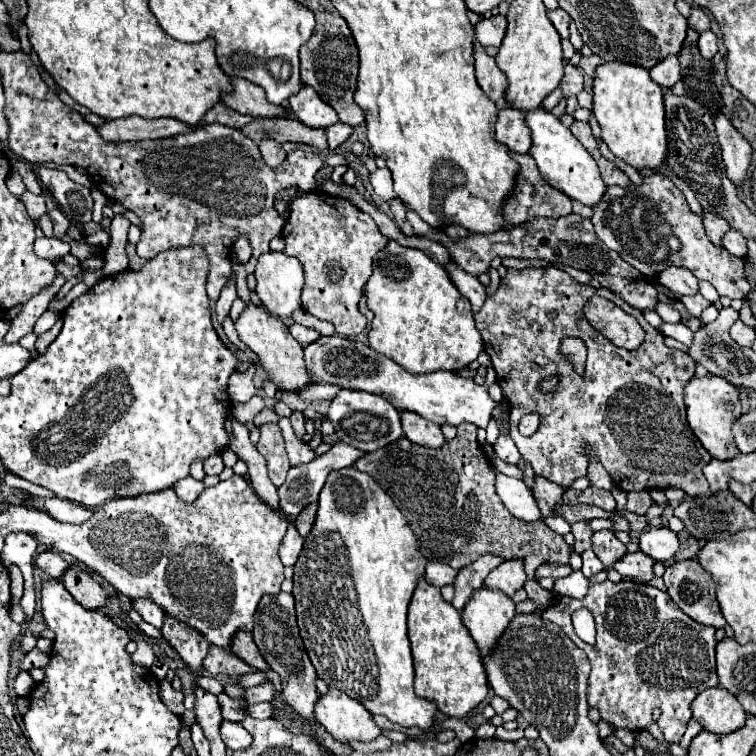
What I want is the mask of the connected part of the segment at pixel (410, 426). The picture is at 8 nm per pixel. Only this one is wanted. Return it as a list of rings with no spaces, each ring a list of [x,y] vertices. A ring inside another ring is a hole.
[[[401,412],[401,422],[403,422],[405,436],[419,446],[439,448],[445,442],[439,424],[425,420],[423,416],[419,416],[415,412]]]

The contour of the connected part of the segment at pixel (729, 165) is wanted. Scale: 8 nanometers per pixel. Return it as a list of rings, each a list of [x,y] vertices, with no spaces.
[[[723,114],[715,118],[715,132],[723,150],[727,176],[735,186],[741,186],[747,180],[747,168],[751,164],[751,144],[733,128],[733,124]]]

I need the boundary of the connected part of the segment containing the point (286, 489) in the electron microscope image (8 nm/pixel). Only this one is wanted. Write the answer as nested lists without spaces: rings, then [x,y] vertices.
[[[335,444],[329,452],[317,456],[315,460],[307,464],[293,466],[287,474],[287,480],[279,488],[281,508],[283,512],[295,520],[295,516],[311,502],[317,502],[319,492],[329,476],[329,472],[337,468],[351,466],[357,456],[363,456],[365,452],[351,448],[347,444]]]

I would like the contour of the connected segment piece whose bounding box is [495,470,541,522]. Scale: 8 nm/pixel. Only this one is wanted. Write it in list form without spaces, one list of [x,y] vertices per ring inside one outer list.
[[[497,472],[495,478],[495,486],[497,486],[497,494],[501,498],[501,502],[505,504],[505,508],[519,520],[523,522],[535,522],[541,518],[541,512],[535,504],[535,498],[531,494],[531,490],[527,488],[527,484],[523,480],[517,478],[509,478],[503,472]]]

